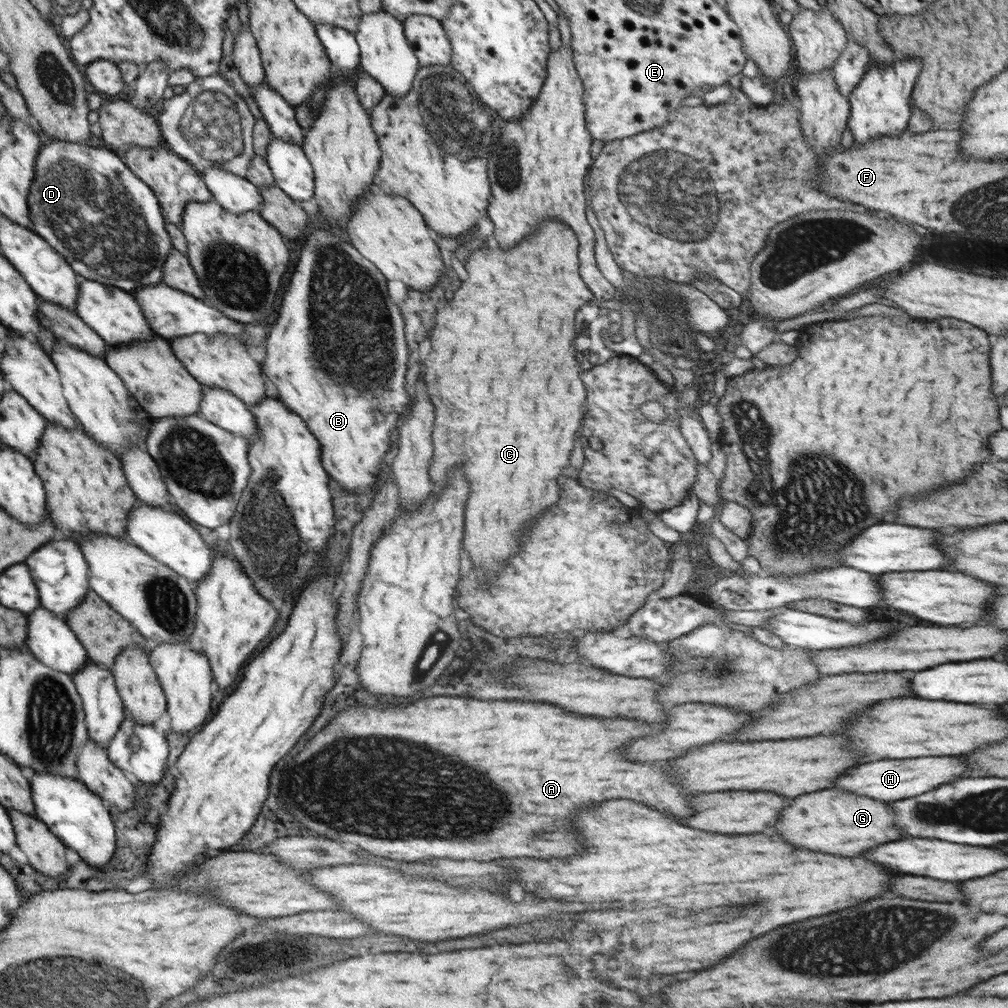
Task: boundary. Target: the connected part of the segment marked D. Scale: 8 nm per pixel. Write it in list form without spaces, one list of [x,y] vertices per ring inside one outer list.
[[[47,140],[35,162],[35,175],[28,193],[33,231],[67,259],[78,276],[132,292],[138,287],[163,282],[164,264],[173,250],[164,212],[156,192],[104,146]]]

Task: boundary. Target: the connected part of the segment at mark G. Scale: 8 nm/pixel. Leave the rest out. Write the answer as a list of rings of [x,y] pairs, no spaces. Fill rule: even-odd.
[[[832,787],[791,800],[788,808],[782,810],[774,824],[774,832],[798,848],[850,858],[878,844],[902,838],[902,834],[894,830],[895,820],[890,810],[889,801],[874,800],[849,790]]]

